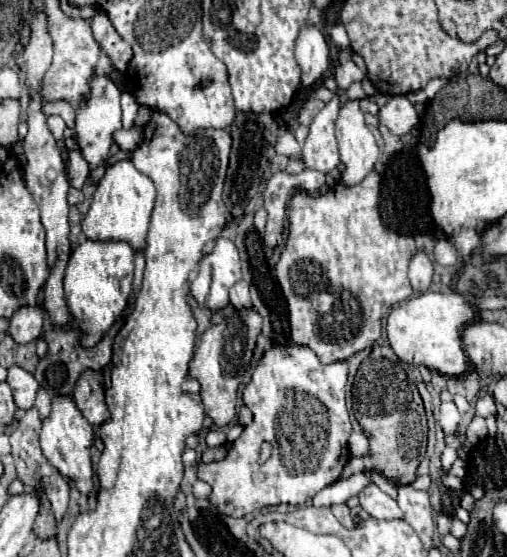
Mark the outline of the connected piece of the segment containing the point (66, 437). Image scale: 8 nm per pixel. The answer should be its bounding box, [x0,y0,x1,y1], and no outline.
[41,397,95,497]

